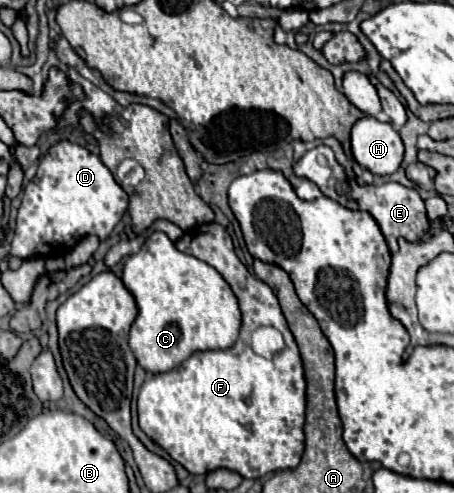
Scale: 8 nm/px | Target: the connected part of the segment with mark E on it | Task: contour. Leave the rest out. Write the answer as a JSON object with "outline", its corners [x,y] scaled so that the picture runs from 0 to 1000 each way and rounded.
{"outline":[[[846,371],[846,400],[841,391],[811,391],[811,428],[819,432],[819,440],[833,448],[846,481],[850,481],[850,493],[859,501],[863,513],[877,509],[877,481],[894,481],[903,489],[916,489],[925,485],[952,456],[952,448],[943,444],[938,436],[938,420],[934,420],[934,408],[930,400],[921,396],[916,383],[899,383],[881,371]]]}

